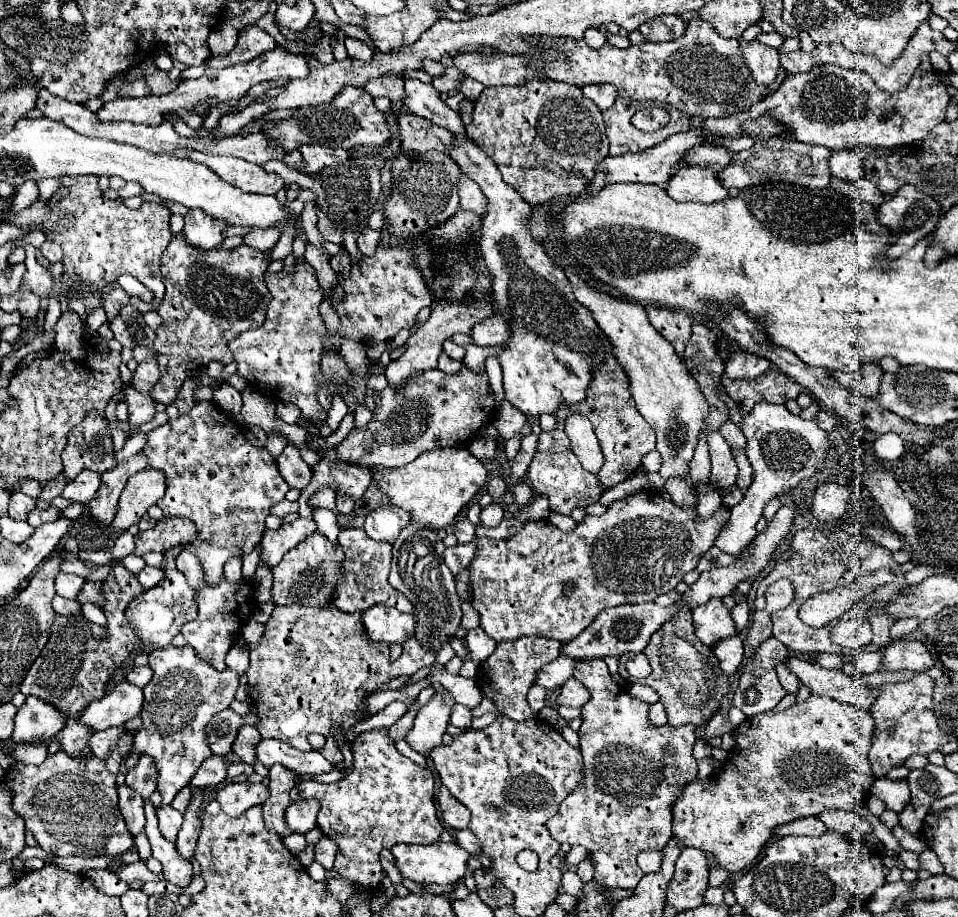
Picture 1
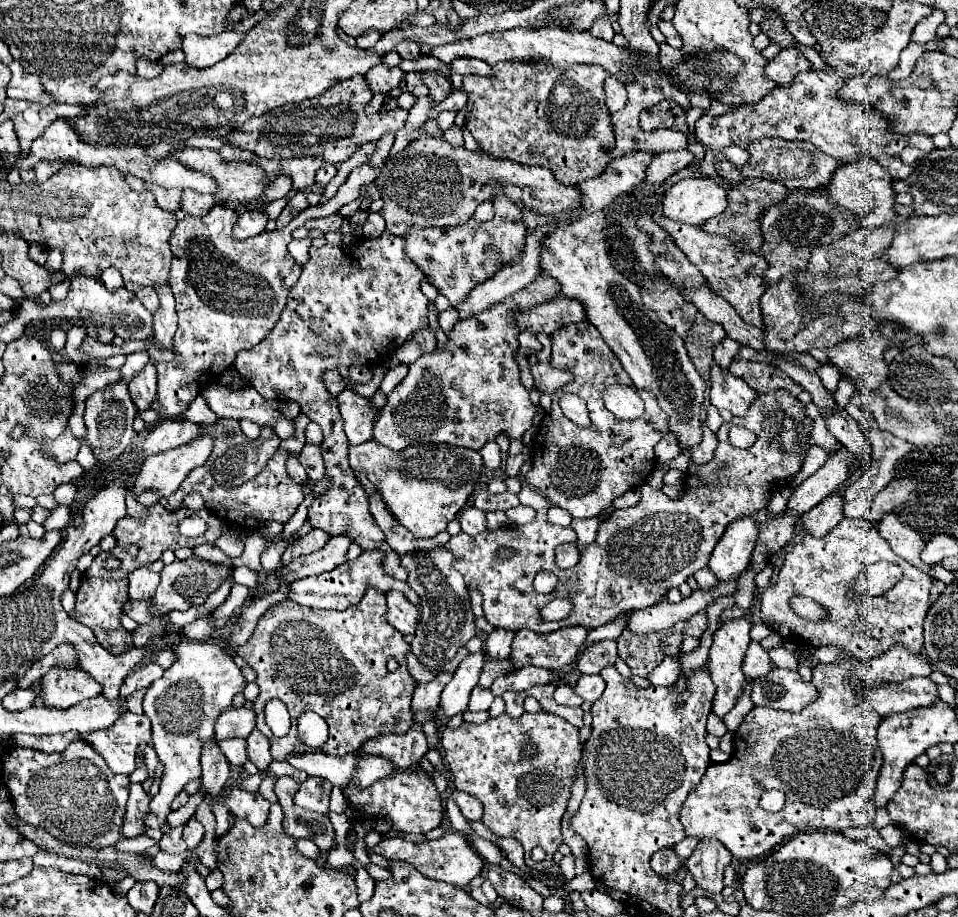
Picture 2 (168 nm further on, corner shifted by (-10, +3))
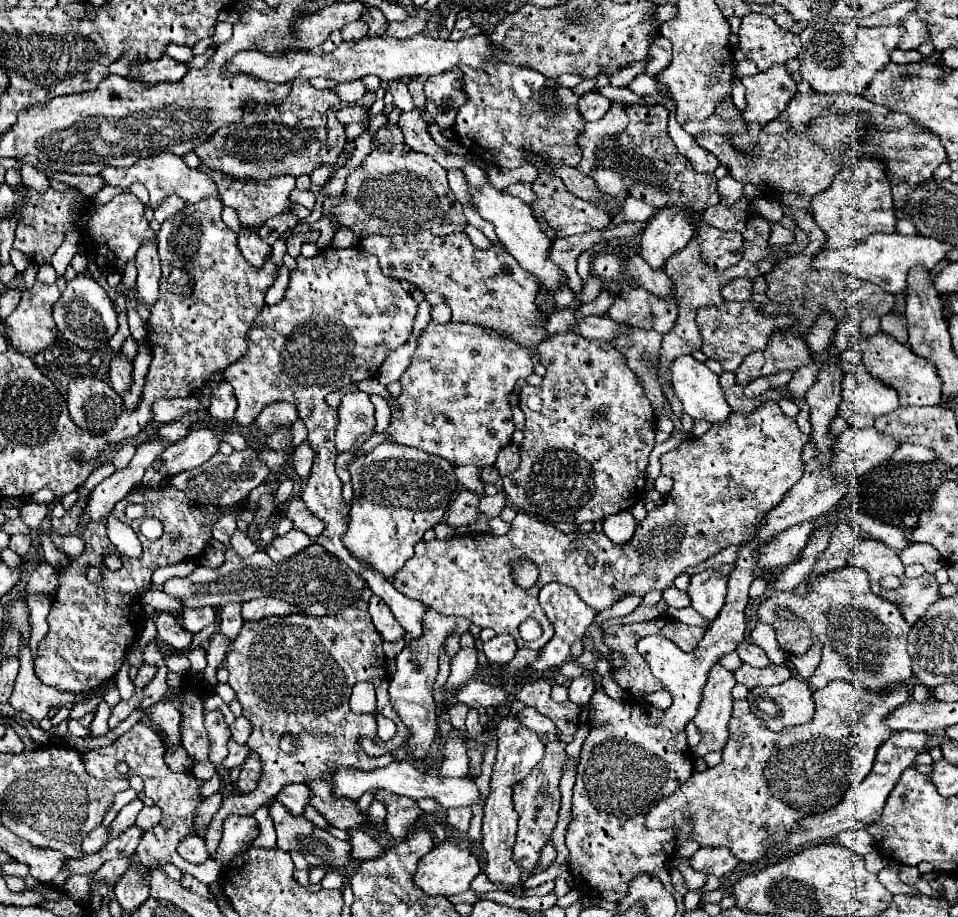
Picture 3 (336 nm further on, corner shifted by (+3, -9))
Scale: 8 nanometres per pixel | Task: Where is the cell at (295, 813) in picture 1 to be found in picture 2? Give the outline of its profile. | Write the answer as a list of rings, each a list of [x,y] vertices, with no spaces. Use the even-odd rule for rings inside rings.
[[[309,776],[295,794],[295,804],[307,810],[315,810],[319,814],[329,814],[329,794],[331,794],[331,782],[325,778]]]

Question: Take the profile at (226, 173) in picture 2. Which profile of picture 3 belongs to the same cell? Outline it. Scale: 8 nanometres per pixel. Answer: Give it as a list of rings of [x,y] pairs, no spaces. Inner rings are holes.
[[[160,152],[156,156],[148,156],[148,158],[140,158],[136,160],[130,168],[112,168],[112,166],[106,166],[100,170],[98,174],[104,184],[108,186],[118,186],[118,188],[130,188],[134,182],[140,182],[148,188],[150,192],[150,206],[158,206],[162,202],[162,198],[170,196],[170,194],[176,194],[180,196],[182,200],[186,202],[198,202],[206,196],[218,196],[216,192],[216,186],[214,186],[214,180],[194,168],[188,168],[184,164],[184,160],[172,152]]]

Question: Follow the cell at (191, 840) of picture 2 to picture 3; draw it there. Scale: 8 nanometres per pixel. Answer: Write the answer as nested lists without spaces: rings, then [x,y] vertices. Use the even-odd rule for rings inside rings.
[[[200,836],[186,838],[186,842],[182,842],[182,846],[178,846],[178,852],[182,854],[182,858],[186,858],[192,864],[202,864],[208,860],[208,850],[204,844],[204,838],[200,838]]]

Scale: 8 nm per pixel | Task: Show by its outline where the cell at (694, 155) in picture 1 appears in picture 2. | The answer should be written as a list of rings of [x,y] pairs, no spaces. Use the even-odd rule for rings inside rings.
[[[687,148],[659,154],[659,156],[655,156],[655,162],[651,162],[651,170],[647,170],[647,182],[661,184],[663,180],[673,176],[675,172],[687,168],[693,160],[695,160],[695,156]]]

